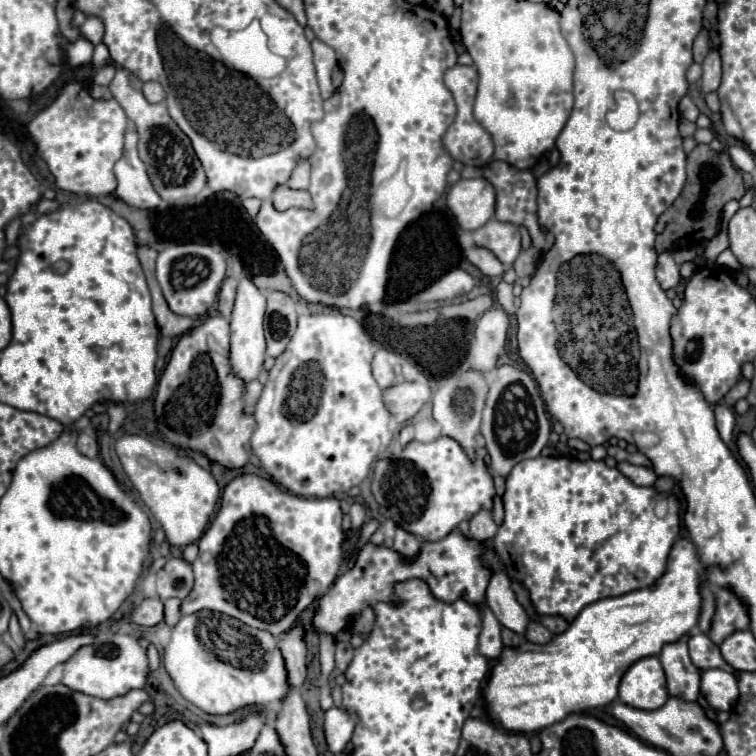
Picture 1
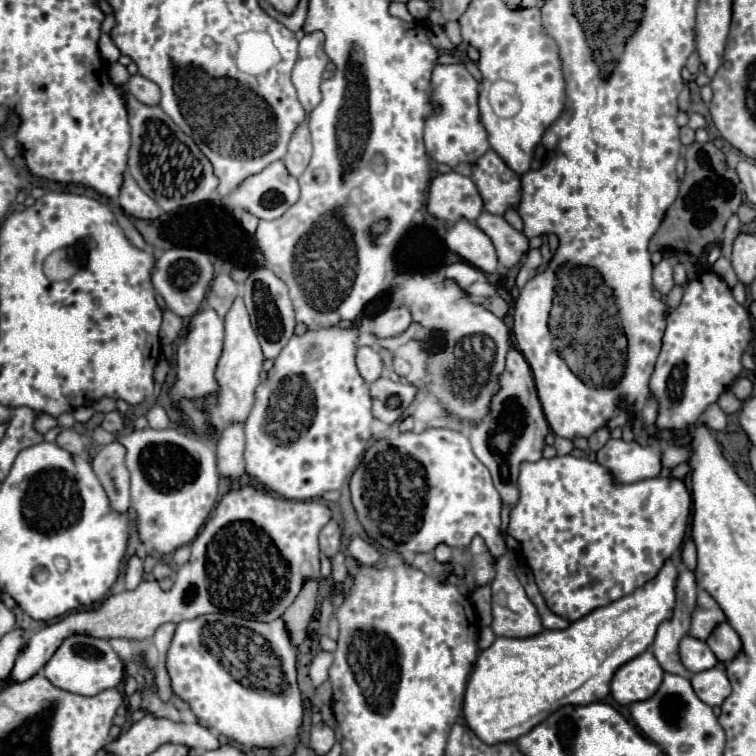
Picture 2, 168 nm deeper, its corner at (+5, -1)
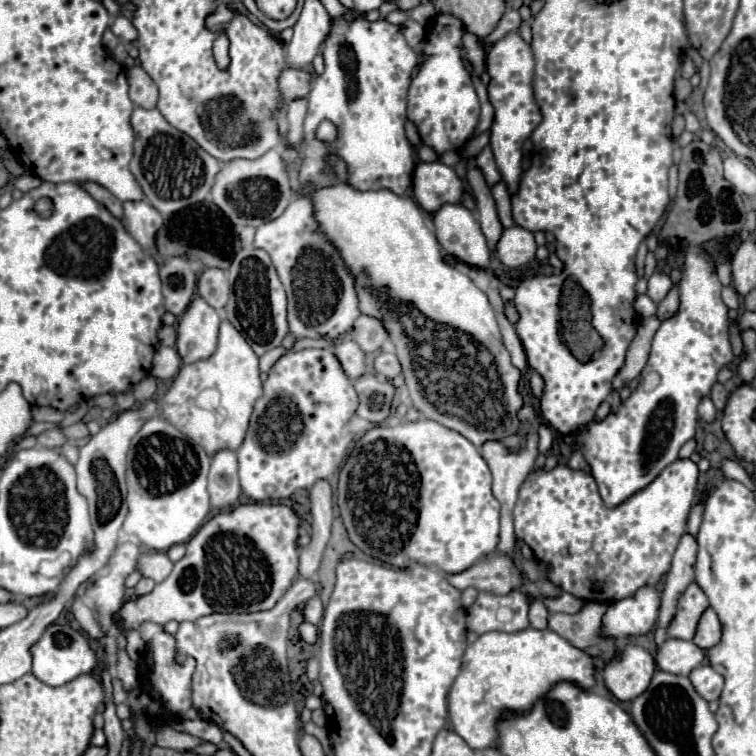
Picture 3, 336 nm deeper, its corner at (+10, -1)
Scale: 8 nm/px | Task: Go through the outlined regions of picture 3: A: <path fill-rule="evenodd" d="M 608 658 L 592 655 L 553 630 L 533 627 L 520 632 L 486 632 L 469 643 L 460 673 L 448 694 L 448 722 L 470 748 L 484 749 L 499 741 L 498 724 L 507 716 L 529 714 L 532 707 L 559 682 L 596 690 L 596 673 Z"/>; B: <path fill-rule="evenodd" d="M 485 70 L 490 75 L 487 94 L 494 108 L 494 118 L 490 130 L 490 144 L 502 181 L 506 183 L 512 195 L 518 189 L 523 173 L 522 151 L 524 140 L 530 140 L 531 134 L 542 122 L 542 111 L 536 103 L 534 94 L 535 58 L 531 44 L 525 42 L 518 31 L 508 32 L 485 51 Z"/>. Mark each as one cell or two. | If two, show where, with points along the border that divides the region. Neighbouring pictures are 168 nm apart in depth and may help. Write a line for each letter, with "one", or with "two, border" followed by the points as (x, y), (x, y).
A: one
B: one

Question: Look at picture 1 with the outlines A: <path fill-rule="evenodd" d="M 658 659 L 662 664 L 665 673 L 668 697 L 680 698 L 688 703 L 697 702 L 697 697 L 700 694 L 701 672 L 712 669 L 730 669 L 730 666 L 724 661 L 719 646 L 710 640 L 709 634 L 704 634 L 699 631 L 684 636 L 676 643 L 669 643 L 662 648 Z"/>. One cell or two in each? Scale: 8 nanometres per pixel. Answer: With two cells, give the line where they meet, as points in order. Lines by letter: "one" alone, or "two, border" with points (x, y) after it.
A: two, border (688, 637), (686, 639), (686, 646), (689, 659), (701, 671)

